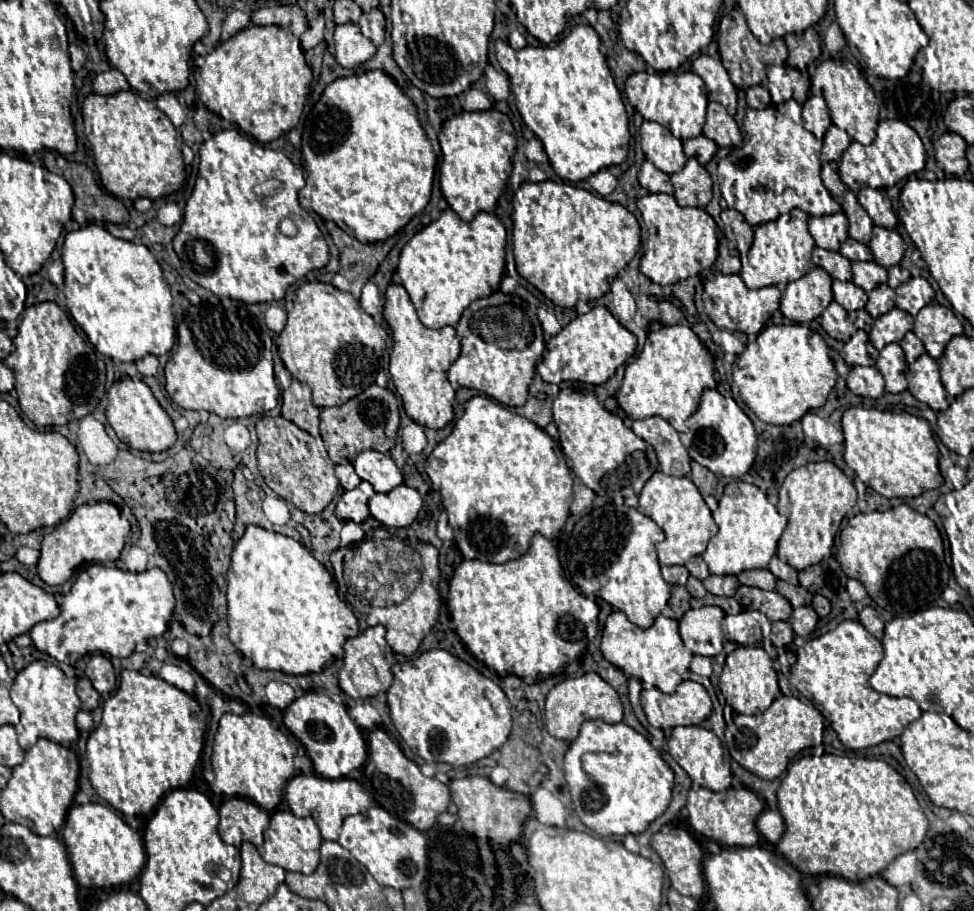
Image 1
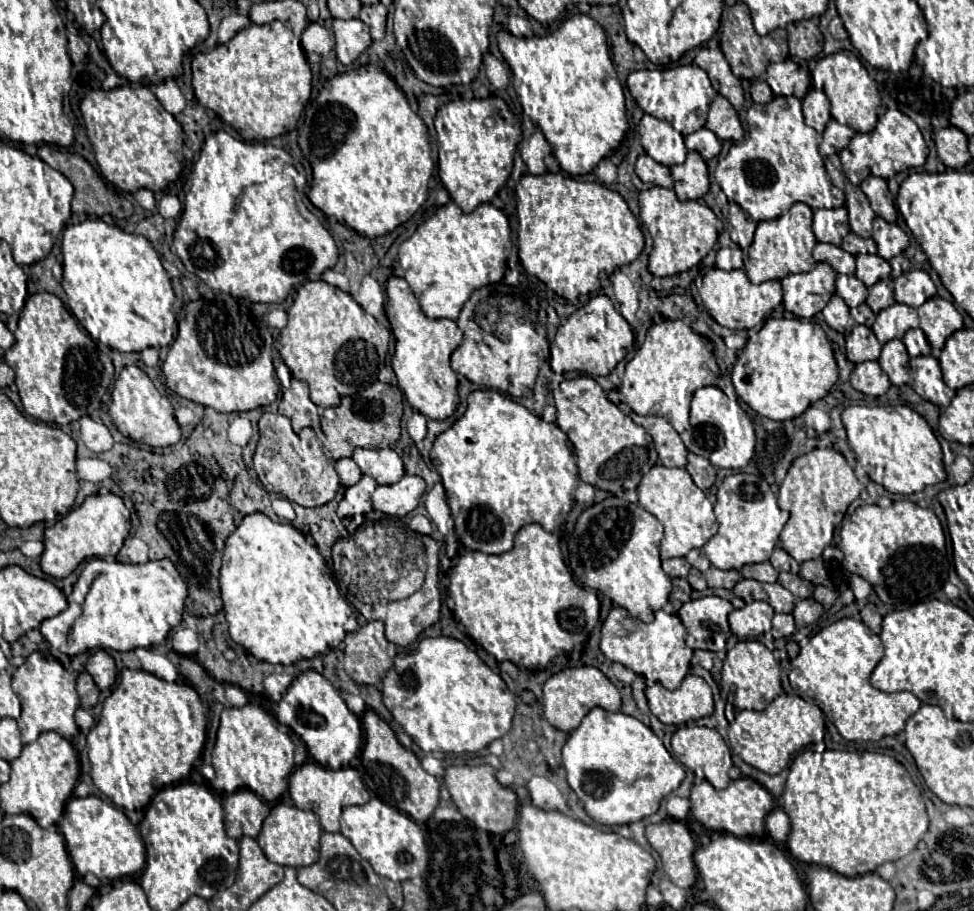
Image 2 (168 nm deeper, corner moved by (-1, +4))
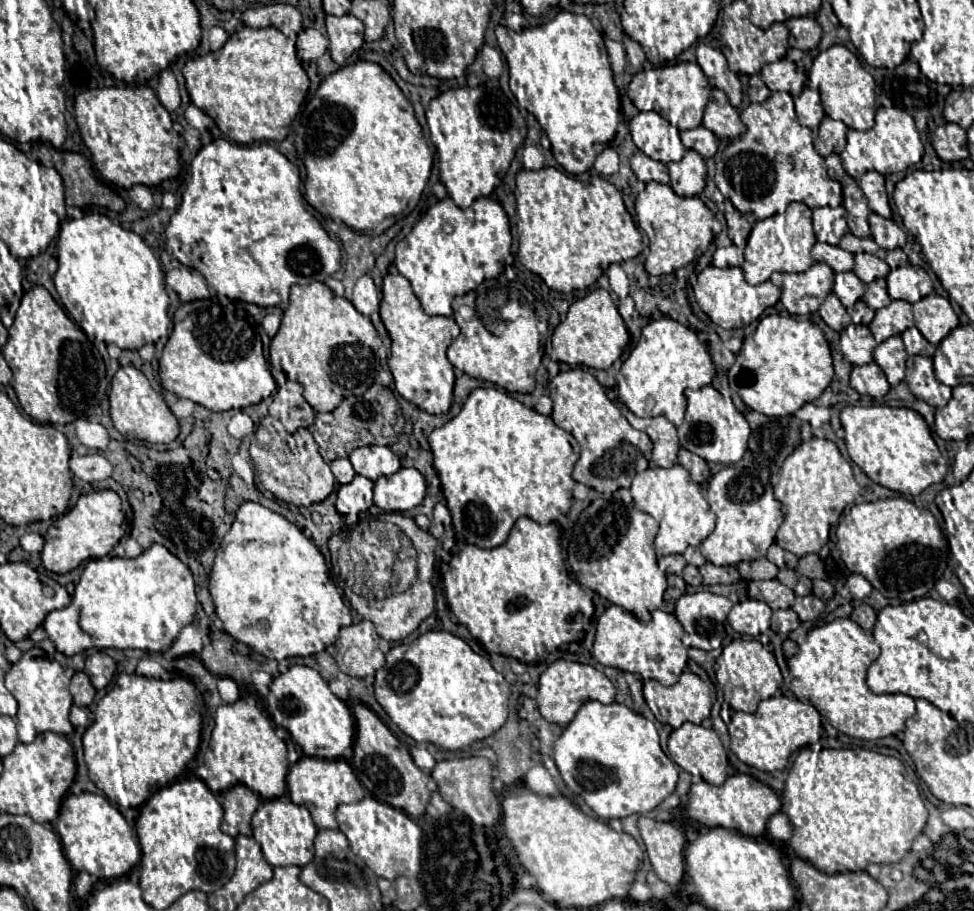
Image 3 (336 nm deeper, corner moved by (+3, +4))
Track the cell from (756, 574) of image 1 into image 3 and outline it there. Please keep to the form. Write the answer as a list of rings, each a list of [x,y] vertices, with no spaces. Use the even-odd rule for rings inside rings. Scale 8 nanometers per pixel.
[[[765,557],[755,559],[755,561],[747,561],[747,563],[739,563],[737,565],[739,573],[743,579],[753,581],[753,579],[775,579],[777,577],[777,567],[767,561]]]

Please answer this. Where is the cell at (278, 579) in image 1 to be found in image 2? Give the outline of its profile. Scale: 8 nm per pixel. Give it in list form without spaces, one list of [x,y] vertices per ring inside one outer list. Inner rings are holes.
[[[263,513],[247,515],[225,541],[219,583],[231,639],[243,645],[259,661],[293,665],[303,659],[327,655],[341,645],[347,633],[359,627],[355,613],[345,599],[341,599],[337,583],[317,547],[309,545],[305,535],[293,525],[275,523]]]

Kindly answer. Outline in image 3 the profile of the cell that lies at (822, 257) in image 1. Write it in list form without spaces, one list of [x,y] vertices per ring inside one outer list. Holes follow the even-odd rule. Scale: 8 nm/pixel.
[[[815,243],[811,249],[811,257],[815,261],[827,263],[833,271],[851,271],[853,269],[853,253],[843,251],[837,245],[829,245],[829,243]]]

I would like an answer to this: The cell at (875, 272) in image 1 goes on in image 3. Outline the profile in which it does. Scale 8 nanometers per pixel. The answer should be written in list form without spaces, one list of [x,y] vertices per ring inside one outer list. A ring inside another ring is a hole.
[[[857,253],[857,255],[855,255],[855,269],[853,269],[853,273],[867,285],[867,283],[871,283],[873,279],[887,277],[889,265],[887,265],[881,257],[877,257],[877,255]]]

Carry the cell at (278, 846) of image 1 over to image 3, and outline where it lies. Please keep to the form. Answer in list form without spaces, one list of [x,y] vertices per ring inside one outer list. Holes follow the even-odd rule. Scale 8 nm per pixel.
[[[271,799],[263,801],[261,809],[253,815],[253,839],[261,845],[265,861],[273,867],[277,865],[297,865],[303,867],[313,859],[313,841],[317,827],[305,805],[293,805],[291,801]]]

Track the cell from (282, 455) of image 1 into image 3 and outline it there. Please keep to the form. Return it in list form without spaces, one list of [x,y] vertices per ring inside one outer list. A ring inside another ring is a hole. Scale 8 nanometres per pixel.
[[[267,415],[265,419],[261,419],[257,427],[249,453],[261,485],[285,503],[291,503],[297,507],[309,507],[313,503],[325,501],[333,491],[335,477],[329,465],[319,455],[318,445],[307,429],[287,433],[279,419]]]

